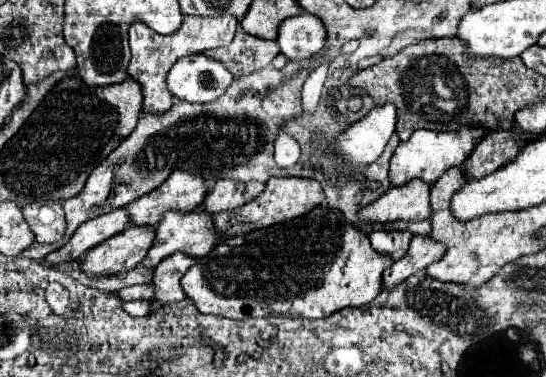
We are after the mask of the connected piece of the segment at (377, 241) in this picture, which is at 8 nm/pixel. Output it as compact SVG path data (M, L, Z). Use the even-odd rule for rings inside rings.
M374 231L370 233L372 247L378 253L392 255L396 261L406 255L410 239L412 239L410 231Z

